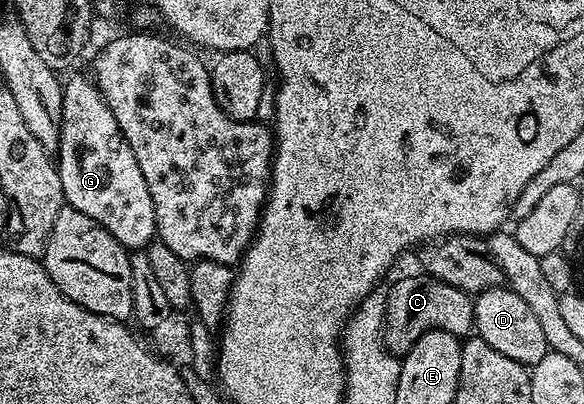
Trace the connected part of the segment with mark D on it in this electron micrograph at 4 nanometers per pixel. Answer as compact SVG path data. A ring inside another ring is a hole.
M508 286L488 288L485 292L476 293L473 302L473 326L476 335L487 342L487 346L492 346L499 350L499 354L507 354L507 358L526 366L539 363L546 352L550 351L534 312Z

